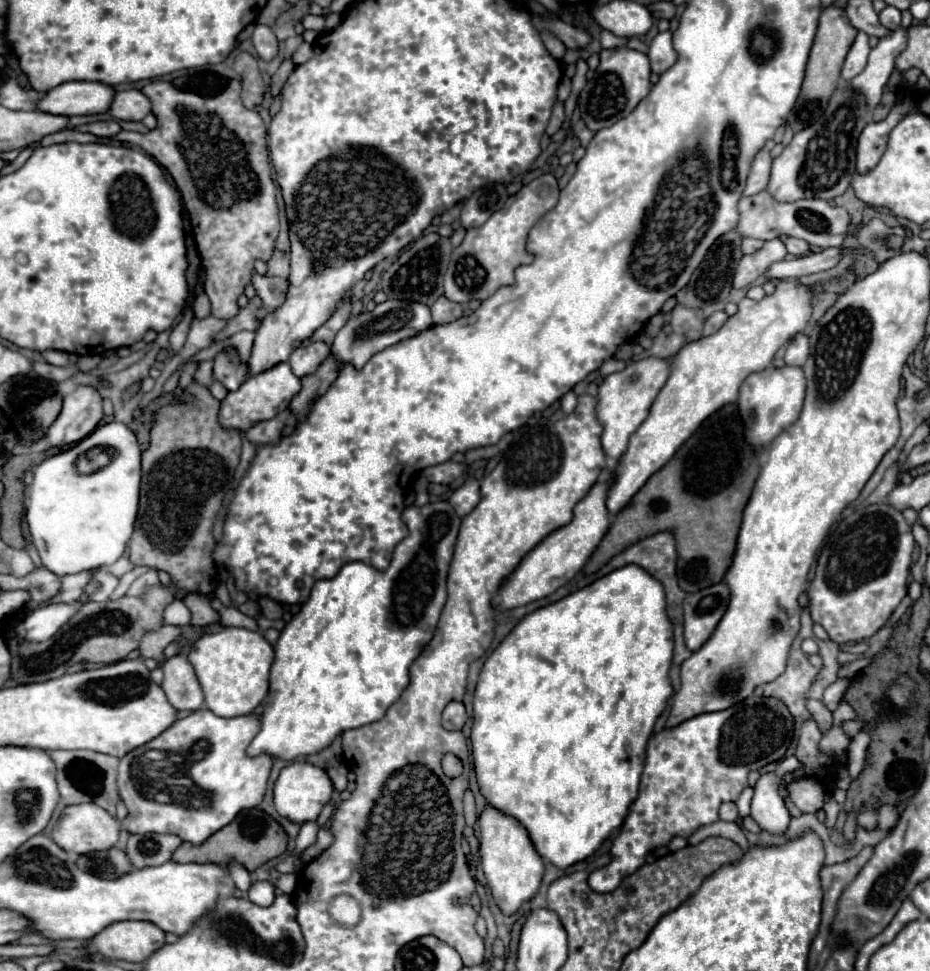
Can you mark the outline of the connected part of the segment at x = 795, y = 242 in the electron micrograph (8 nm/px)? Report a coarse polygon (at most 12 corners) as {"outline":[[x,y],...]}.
{"outline":[[784,238],[788,254],[804,256],[810,252],[810,244],[800,238]]}

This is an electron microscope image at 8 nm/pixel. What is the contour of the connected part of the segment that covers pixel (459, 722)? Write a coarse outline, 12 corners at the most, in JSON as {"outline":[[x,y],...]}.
{"outline":[[450,702],[442,712],[446,730],[460,730],[466,722],[462,702]]}

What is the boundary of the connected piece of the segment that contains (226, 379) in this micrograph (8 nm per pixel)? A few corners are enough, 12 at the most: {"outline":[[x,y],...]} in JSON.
{"outline":[[228,350],[214,358],[214,380],[228,390],[248,378],[248,366],[234,362]]}

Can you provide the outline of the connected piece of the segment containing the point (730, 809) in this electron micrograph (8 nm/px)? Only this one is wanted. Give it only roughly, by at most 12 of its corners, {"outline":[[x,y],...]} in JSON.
{"outline":[[734,802],[720,806],[720,820],[736,822],[738,810]]}

